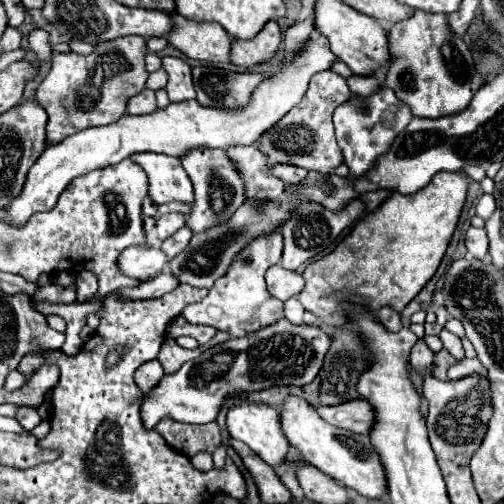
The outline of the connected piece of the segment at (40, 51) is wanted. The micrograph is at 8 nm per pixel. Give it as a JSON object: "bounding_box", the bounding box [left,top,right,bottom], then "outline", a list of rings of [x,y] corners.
{"bounding_box":[29,28,51,62],"outline":[[[41,28],[33,30],[29,34],[29,50],[37,56],[39,62],[45,62],[47,58],[51,58],[51,42],[49,42],[49,34],[43,32]]]}

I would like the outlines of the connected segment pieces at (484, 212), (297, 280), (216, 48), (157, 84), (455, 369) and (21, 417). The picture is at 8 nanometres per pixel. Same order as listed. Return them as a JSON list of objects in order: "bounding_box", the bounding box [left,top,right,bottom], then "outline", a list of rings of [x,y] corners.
[{"bounding_box":[477,194,495,220],"outline":[[[483,194],[481,200],[479,200],[479,204],[477,204],[477,214],[479,214],[483,220],[487,220],[493,210],[495,210],[495,198],[493,198],[491,194]]]},{"bounding_box":[265,266,305,302],"outline":[[[281,266],[269,268],[267,274],[265,274],[265,280],[267,280],[267,288],[269,288],[271,296],[275,296],[283,302],[297,296],[303,290],[303,284],[305,284],[301,274],[285,270]]]},{"bounding_box":[167,14,233,62],"outline":[[[171,14],[171,20],[175,28],[167,36],[167,42],[187,58],[201,62],[231,62],[229,52],[233,42],[219,24],[191,24],[191,20],[183,20],[179,14]]]},{"bounding_box":[146,68,168,91],"outline":[[[163,68],[151,73],[146,82],[146,88],[153,91],[165,88],[168,81],[168,76]]]},{"bounding_box":[449,358,487,380],"outline":[[[465,358],[465,360],[461,360],[461,362],[457,362],[455,366],[449,368],[449,378],[451,380],[461,380],[461,378],[473,376],[473,374],[487,376],[487,368],[479,362],[479,358],[473,358],[473,360]]]},{"bounding_box":[15,408,41,430],"outline":[[[19,408],[17,414],[15,414],[15,420],[17,420],[25,430],[33,430],[33,428],[41,422],[39,414],[33,412],[33,408]]]}]

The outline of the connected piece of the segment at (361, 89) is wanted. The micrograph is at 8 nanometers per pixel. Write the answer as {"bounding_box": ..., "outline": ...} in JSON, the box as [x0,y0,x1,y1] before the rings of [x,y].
{"bounding_box":[347,76,381,96],"outline":[[[351,76],[347,84],[357,96],[371,96],[381,86],[379,78],[375,76]]]}

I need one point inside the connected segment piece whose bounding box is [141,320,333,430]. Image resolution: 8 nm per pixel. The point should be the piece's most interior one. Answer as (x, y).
(290, 354)

